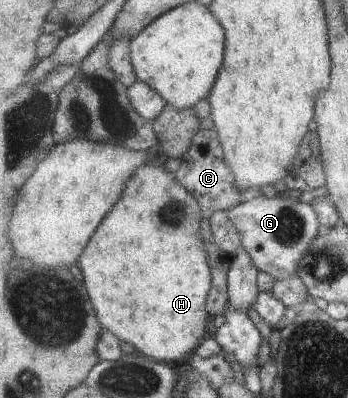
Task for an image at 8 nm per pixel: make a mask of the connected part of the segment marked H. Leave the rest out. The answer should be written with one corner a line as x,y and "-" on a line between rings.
142,164
138,168
138,172
134,174
134,178
128,180
128,186
124,188
124,194
122,194
120,202
114,206
114,210
110,210
110,214
106,216
106,222
102,222
102,226
96,230
94,238
90,240
90,246
86,246
86,250
84,250
82,258
80,258
80,266
82,266
84,276
86,276
86,288
90,292
92,302
94,302
94,308
96,308
96,314
100,318
100,324
104,328
108,328
110,332
118,334
120,340
126,340
126,343
132,344
135,352
142,352
144,356
148,356
148,358
152,358
156,362
162,362
171,366
184,362
184,356
194,353
196,348
202,344
202,340
206,338
208,294
213,290
213,274
212,270
210,270
204,240
202,240
202,232
200,232
202,216
202,208
198,204
198,200
178,182
174,173
168,172
164,167
154,166
154,164

